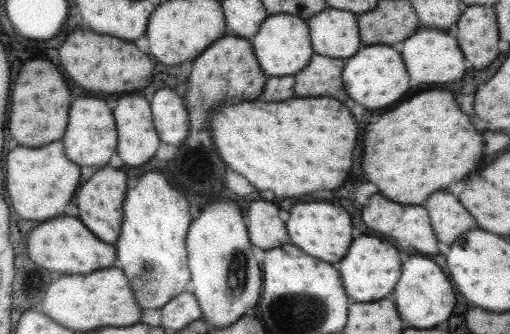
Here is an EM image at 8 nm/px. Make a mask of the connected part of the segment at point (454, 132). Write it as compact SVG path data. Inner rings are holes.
M428 90L412 96L412 100L398 104L394 110L382 114L378 122L366 126L362 136L364 156L360 164L366 180L376 184L382 196L386 196L392 202L420 204L432 192L444 190L448 184L462 180L466 174L476 170L482 158L482 150L484 150L482 136L474 130L468 116L460 112L454 94L448 90Z

